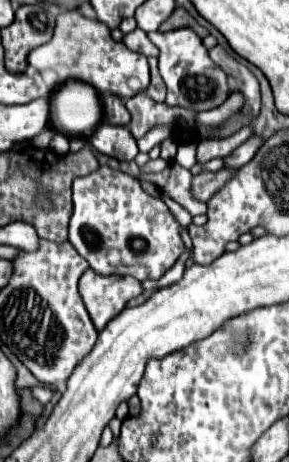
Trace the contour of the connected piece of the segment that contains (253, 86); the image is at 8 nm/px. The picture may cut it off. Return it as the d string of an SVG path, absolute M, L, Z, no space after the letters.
M214 45L210 49L210 57L212 61L222 67L228 75L228 83L230 83L230 91L240 91L246 97L246 105L240 113L258 117L260 111L260 87L258 87L258 79L250 73L250 69L246 65L242 65L238 59L234 59L232 55L228 55L222 45Z

